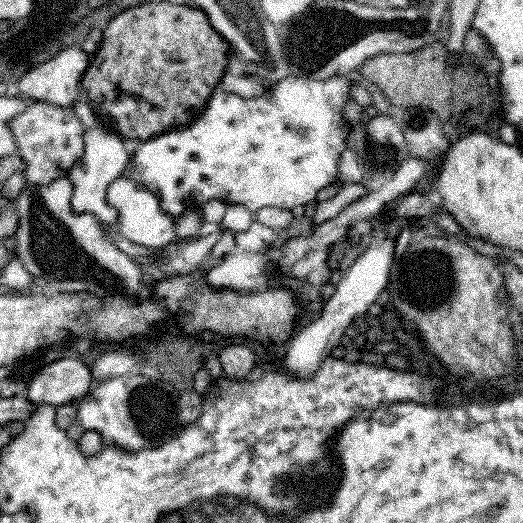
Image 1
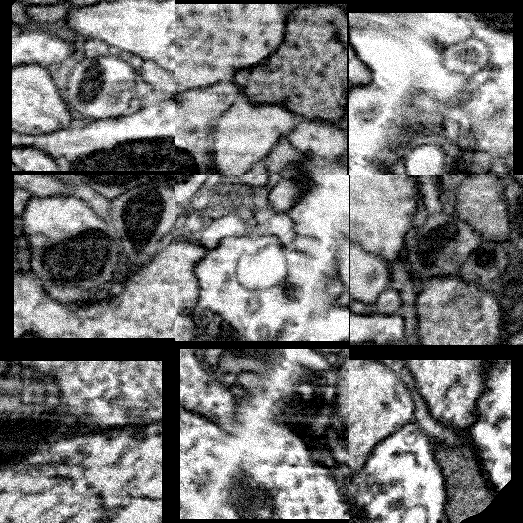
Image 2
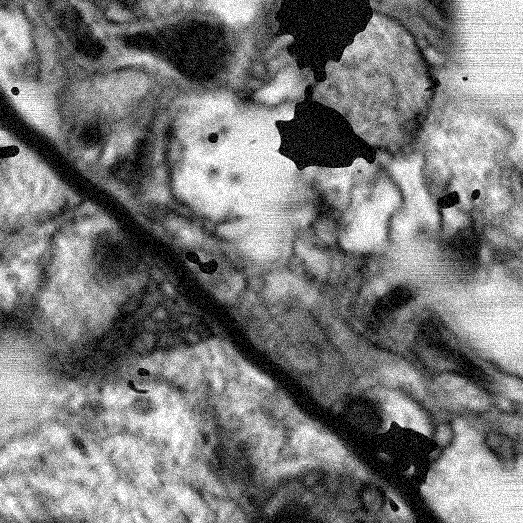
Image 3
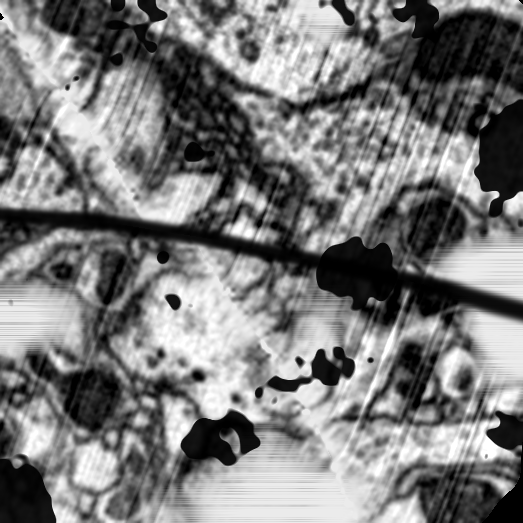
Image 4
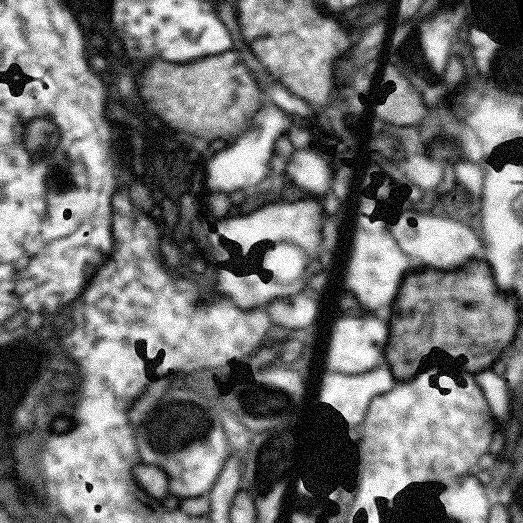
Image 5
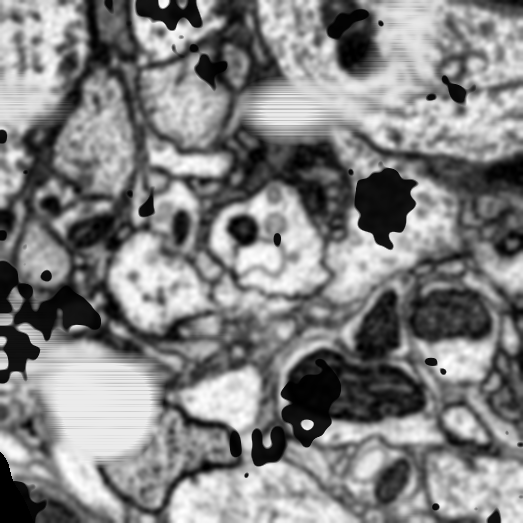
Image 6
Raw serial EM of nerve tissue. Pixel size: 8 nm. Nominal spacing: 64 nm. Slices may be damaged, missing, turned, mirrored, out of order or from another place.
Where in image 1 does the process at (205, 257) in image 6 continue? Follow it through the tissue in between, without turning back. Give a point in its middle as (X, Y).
(275, 218)

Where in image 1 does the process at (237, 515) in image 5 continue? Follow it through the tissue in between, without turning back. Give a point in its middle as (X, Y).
(67, 381)

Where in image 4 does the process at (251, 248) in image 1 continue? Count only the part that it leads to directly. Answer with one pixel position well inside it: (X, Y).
(246, 265)

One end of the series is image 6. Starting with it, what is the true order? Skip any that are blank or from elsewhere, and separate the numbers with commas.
6, 2, 5, 4, 3, 1

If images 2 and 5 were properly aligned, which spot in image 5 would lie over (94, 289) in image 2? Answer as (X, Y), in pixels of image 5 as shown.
(158, 397)

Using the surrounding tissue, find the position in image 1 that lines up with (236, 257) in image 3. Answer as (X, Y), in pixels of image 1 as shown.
(273, 243)

